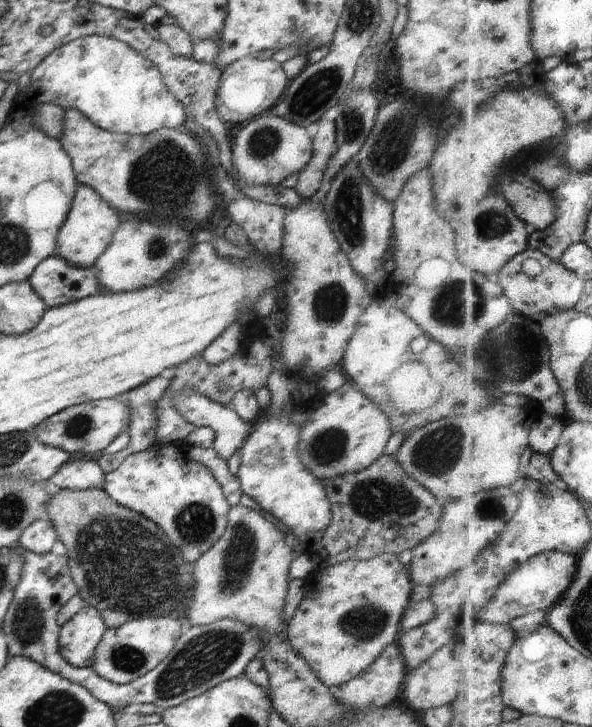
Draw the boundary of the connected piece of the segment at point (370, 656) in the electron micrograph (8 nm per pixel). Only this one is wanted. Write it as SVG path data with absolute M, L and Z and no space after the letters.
M384 553L380 556L368 559L368 560L352 560L348 559L345 561L342 561L341 563L320 569L319 571L313 570L305 579L305 595L302 599L302 602L298 605L298 608L296 609L296 612L293 614L293 617L290 619L290 622L288 626L286 626L287 632L286 635L289 638L289 641L291 642L292 648L308 663L308 666L316 673L316 676L329 688L334 689L337 686L340 686L341 684L346 684L349 680L352 680L355 676L358 676L359 674L362 674L369 666L380 656L380 653L382 650L384 650L388 644L396 642L397 638L400 636L401 633L401 626L399 622L401 621L402 614L404 614L404 611L407 609L407 607L411 604L411 590L413 587L413 583L410 580L409 577L409 567L407 565L403 565L398 557L395 554L392 553Z

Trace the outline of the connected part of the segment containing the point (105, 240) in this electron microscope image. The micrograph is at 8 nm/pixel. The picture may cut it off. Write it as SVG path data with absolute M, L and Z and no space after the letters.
M78 185L68 216L62 223L57 236L58 255L74 267L90 269L98 257L108 248L114 233L123 219L93 188Z

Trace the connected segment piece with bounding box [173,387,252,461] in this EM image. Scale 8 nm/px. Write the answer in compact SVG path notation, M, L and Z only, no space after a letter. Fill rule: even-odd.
M182 387L181 391L175 392L173 396L173 408L179 412L180 417L186 419L196 427L210 427L215 432L213 449L224 460L239 450L244 444L247 436L252 432L250 423L243 421L231 408L226 408L220 403L206 398L192 387Z

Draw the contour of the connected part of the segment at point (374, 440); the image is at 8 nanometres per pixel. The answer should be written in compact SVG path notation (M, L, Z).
M347 379L341 387L324 396L322 406L299 428L297 453L302 464L316 478L327 482L368 468L384 454L386 442L392 435L388 416Z

